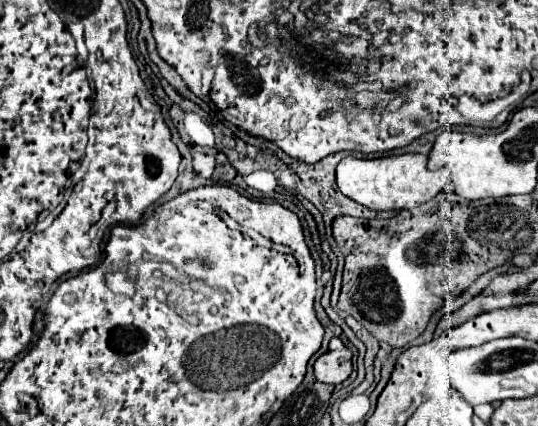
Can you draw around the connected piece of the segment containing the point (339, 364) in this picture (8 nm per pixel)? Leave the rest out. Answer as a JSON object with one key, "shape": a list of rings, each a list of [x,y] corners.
{"shape":[[[337,337],[329,341],[327,353],[323,353],[313,365],[315,379],[321,383],[343,383],[351,369],[351,351]]]}

